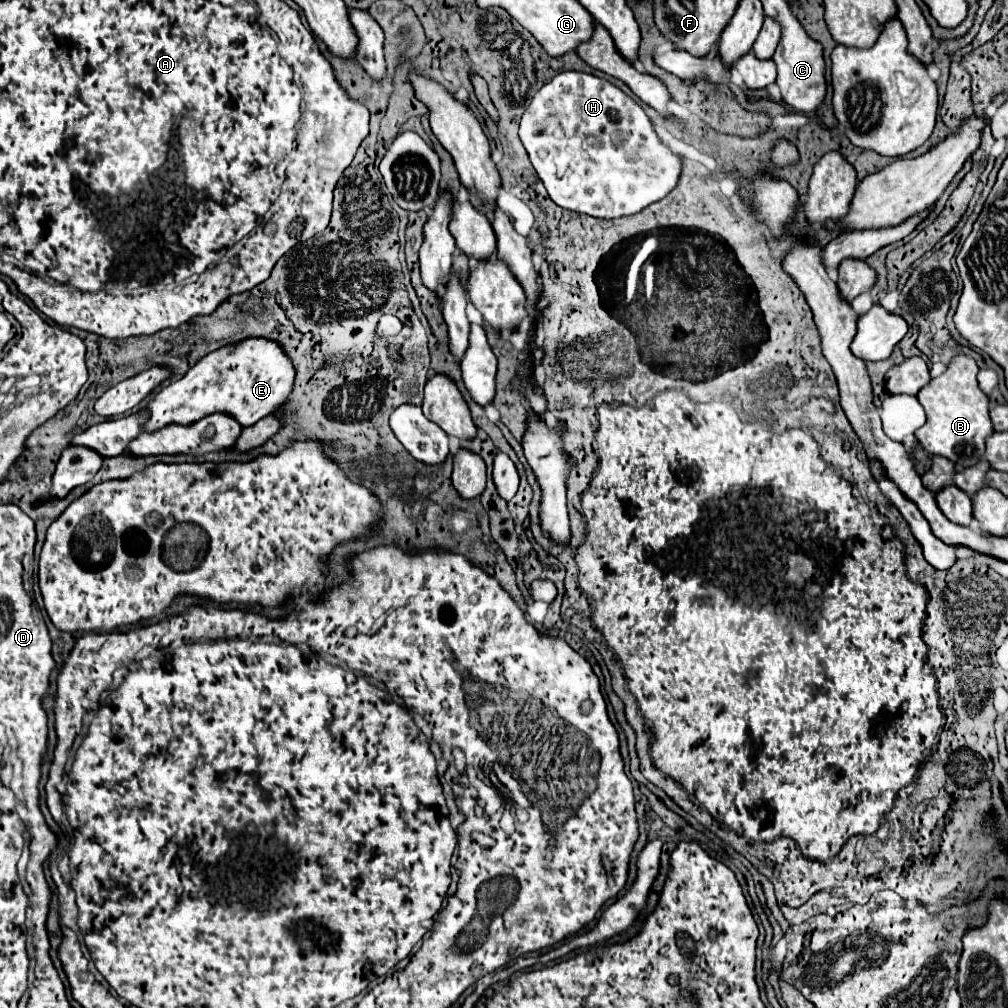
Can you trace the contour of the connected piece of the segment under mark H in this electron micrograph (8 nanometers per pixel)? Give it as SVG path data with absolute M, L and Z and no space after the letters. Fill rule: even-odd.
M560 72L536 92L522 116L520 140L548 196L560 208L594 218L614 220L638 214L652 202L666 198L682 172L682 156L660 142L646 112L608 80L584 72Z

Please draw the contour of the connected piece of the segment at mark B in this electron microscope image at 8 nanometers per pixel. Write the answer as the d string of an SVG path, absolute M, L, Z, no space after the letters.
M958 354L950 360L948 368L944 374L940 374L938 378L932 378L930 384L926 384L918 394L918 402L922 404L922 408L926 410L926 424L922 428L918 428L914 432L918 444L930 452L930 454L936 454L936 456L944 456L948 460L952 460L958 468L968 468L968 466L974 466L978 464L982 458L984 458L984 442L986 438L994 432L992 430L992 422L990 422L990 402L988 402L988 396L980 390L978 386L978 380L976 380L976 374L978 374L978 366L974 362L974 358L966 356L966 354Z

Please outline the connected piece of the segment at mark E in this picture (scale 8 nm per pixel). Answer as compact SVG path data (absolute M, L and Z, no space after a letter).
M248 338L234 346L220 348L204 356L194 368L188 370L180 380L170 382L162 392L158 392L142 410L150 412L144 432L156 432L168 424L194 424L212 412L224 412L236 418L242 426L252 426L260 418L268 416L292 392L294 366L284 350L266 338Z

